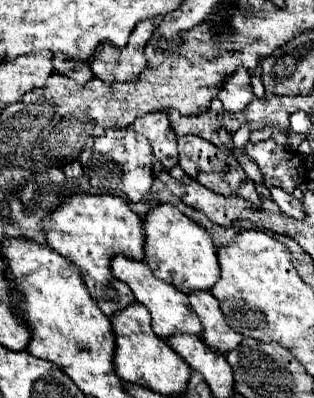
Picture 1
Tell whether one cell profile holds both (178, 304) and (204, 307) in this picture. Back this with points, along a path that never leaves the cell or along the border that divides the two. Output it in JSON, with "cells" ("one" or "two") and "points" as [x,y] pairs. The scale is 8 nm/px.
{"cells":"two","points":[[188,295],[190,307],[195,311],[195,314],[197,314],[198,319],[201,321],[202,324],[201,337]]}

